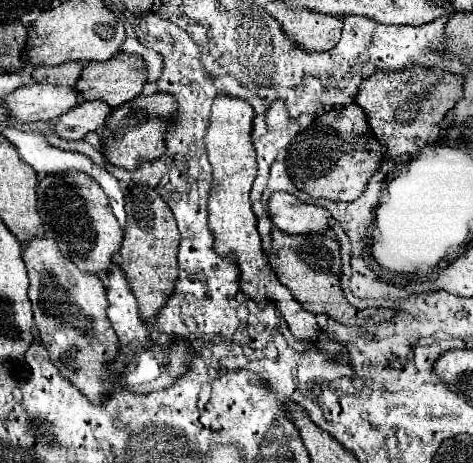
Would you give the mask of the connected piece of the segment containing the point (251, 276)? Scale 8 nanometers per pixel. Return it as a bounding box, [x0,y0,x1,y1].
[205,95,349,361]

